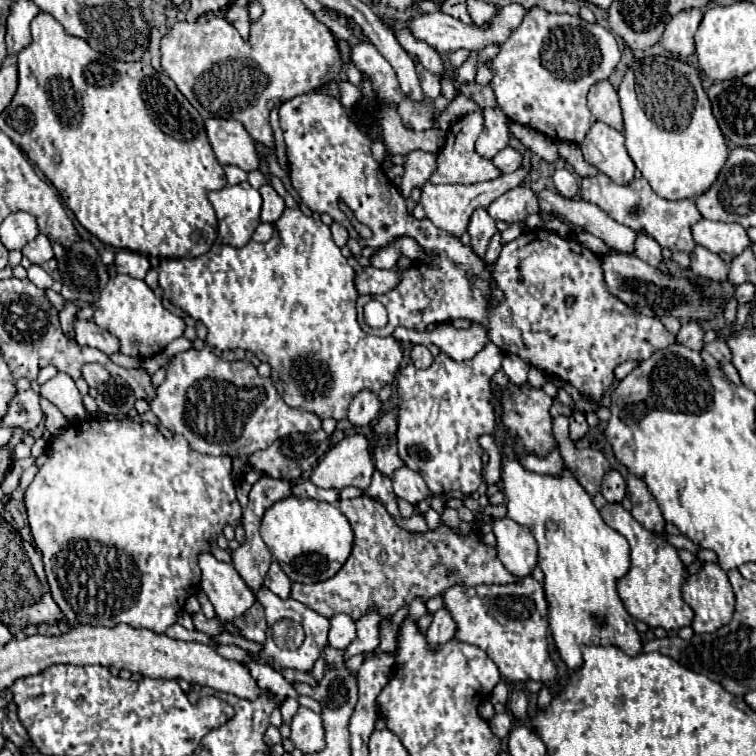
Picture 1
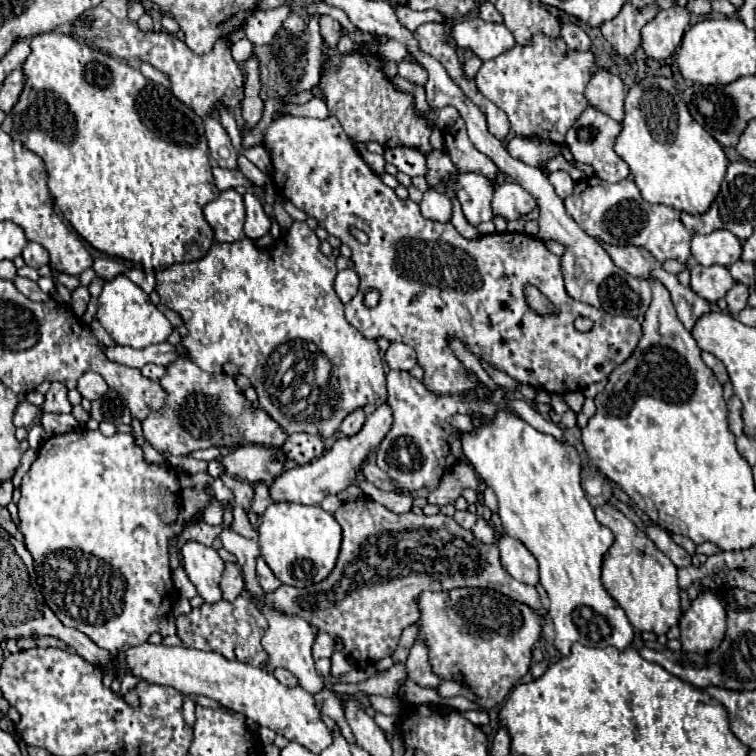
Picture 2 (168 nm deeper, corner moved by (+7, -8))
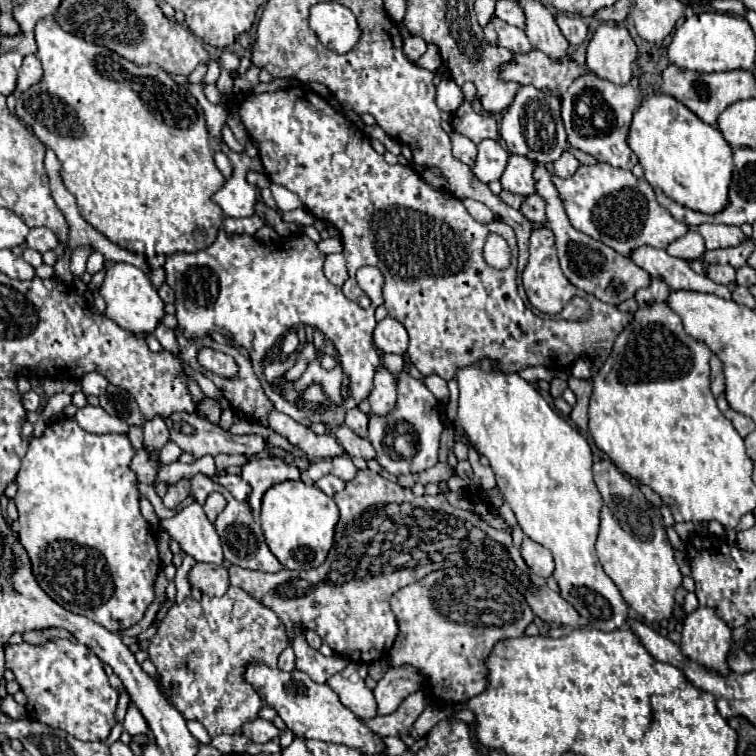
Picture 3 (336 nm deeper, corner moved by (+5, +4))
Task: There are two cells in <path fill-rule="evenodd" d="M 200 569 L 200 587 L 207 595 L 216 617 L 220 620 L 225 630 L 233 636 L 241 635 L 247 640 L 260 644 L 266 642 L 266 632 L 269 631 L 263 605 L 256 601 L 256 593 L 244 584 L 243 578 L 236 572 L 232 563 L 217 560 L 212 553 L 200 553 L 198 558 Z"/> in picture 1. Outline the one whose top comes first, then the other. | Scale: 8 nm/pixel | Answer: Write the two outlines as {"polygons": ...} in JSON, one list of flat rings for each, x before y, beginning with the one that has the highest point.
{"polygons":[[[200,553,200,587,207,595,225,630,239,636,234,621,256,602,256,593,244,584,232,563,217,560,212,553]],[[258,601,254,602,243,616,239,616,234,624,236,628,239,628,239,633,243,638,262,645,266,642,266,632,269,629,263,605]]]}

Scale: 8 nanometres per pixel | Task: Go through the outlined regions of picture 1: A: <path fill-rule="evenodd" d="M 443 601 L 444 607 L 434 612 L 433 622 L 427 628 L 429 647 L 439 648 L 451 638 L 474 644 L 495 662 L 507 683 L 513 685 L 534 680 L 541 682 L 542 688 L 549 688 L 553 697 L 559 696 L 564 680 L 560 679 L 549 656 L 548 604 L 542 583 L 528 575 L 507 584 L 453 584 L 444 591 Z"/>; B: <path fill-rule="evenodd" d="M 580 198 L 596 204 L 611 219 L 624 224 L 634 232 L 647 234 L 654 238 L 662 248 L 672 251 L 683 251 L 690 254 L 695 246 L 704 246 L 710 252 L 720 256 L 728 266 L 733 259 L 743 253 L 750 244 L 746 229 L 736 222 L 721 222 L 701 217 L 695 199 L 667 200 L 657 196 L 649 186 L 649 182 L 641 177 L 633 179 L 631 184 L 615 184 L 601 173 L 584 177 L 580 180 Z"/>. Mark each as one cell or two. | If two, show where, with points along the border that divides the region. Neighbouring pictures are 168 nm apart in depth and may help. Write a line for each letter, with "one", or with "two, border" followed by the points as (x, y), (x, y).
A: two, border (444, 606), (456, 624), (454, 637)
B: two, border (701, 218), (690, 228), (691, 236), (696, 244)

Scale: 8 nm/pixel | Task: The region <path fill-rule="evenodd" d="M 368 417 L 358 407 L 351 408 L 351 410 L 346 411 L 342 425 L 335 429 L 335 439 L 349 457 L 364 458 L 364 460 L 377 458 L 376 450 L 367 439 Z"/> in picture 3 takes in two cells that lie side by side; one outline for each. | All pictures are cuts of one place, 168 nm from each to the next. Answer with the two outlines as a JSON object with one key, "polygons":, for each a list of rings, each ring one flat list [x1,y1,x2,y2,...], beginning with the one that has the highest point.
{"polygons":[[[358,407,351,408,351,410,346,411,344,425,355,434,358,434,361,438,367,438,368,436,368,418,367,414,361,412]],[[344,423,337,426,334,435,349,457,364,458,364,460,377,458,377,452,372,447,370,440,361,438,352,429,346,427]]]}

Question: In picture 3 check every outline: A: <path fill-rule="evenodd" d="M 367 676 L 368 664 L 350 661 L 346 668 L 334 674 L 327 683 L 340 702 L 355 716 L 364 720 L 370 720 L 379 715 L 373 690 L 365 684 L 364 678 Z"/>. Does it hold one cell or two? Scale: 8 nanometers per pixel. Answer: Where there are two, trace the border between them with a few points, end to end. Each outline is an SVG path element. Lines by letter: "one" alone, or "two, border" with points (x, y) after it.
A: one

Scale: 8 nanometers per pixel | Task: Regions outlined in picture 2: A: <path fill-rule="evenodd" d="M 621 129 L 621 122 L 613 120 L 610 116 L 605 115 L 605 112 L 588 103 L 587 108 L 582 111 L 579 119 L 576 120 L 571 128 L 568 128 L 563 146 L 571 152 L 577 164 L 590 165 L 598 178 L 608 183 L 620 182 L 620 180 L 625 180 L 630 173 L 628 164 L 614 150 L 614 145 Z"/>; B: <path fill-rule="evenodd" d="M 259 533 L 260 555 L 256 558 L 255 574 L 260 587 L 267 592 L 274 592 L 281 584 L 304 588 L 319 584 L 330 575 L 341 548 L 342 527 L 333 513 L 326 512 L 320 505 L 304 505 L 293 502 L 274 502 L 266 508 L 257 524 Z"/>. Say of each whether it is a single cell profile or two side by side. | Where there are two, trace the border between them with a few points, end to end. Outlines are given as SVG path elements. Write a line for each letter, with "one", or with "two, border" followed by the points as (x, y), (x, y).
A: one
B: two, border (260, 554), (269, 569), (282, 583)

